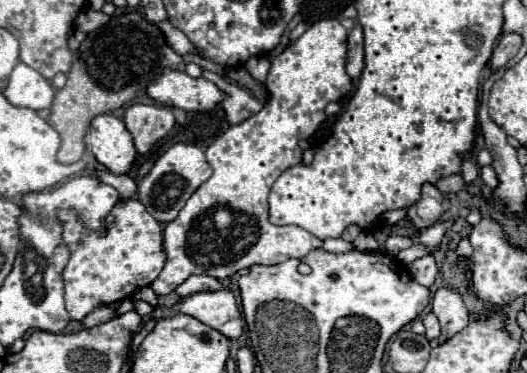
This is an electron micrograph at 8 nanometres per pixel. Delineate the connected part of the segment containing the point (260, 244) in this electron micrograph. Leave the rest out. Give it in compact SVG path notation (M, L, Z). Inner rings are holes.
M327 18L309 26L307 32L295 44L291 44L287 50L283 50L279 56L273 58L269 76L265 80L265 86L271 94L269 102L263 106L263 110L257 116L251 116L249 120L237 126L231 126L207 148L207 162L213 168L213 176L195 190L195 194L187 200L179 216L165 226L163 248L165 248L167 260L159 278L151 284L155 294L173 292L191 274L207 274L221 280L253 264L273 266L289 258L303 258L305 254L321 246L317 236L305 234L305 230L299 226L273 226L269 222L267 196L269 196L271 184L287 168L301 162L303 152L297 146L297 142L307 140L315 130L319 130L319 126L327 118L325 106L329 102L343 100L353 90L353 82L345 72L345 54L347 54L347 30L341 26L341 22ZM219 212L225 212L223 228L217 228L219 220L217 224L213 220L213 216Z

